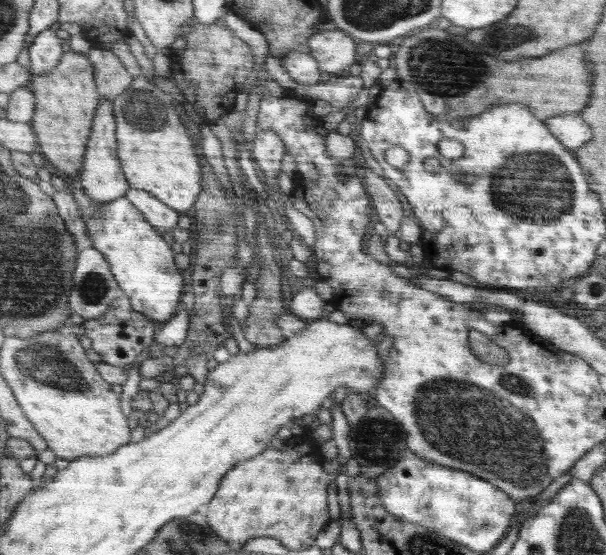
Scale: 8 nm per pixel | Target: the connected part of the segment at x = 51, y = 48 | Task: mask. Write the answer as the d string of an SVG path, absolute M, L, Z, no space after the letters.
M50 29L43 30L35 36L31 44L31 74L47 74L51 72L59 61L64 52L61 49L62 41L57 37L55 31Z

